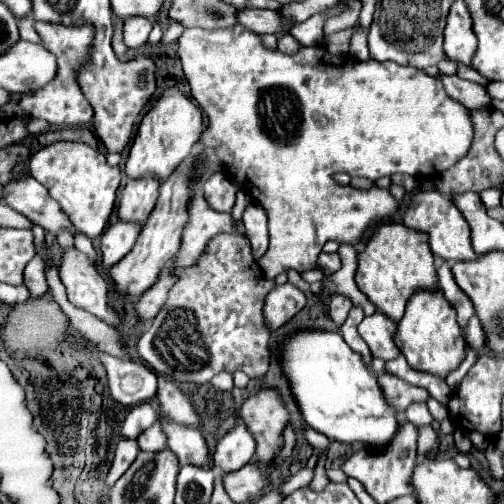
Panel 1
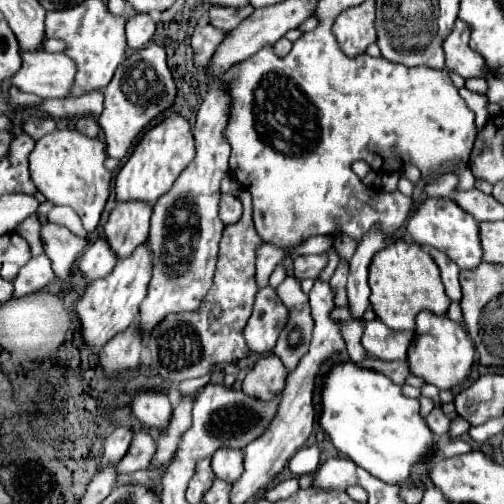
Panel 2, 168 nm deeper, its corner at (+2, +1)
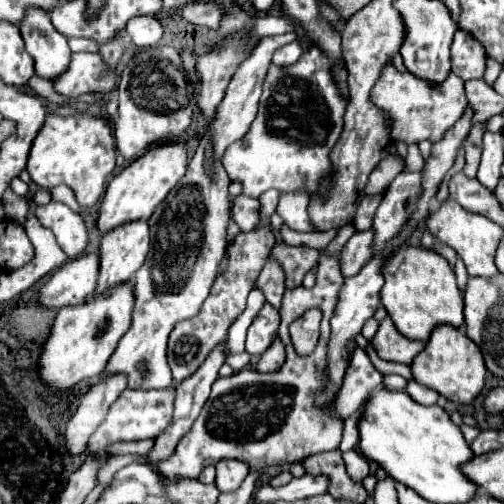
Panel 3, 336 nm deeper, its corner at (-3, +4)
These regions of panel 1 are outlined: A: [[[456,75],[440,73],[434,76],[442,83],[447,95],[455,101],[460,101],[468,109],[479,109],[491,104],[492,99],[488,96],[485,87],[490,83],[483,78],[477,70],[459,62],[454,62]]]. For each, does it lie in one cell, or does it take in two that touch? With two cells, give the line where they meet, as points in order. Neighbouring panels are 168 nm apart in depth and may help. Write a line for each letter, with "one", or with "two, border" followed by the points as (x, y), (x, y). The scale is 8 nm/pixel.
A: two, border (455, 75), (469, 81), (475, 81), (484, 88)

